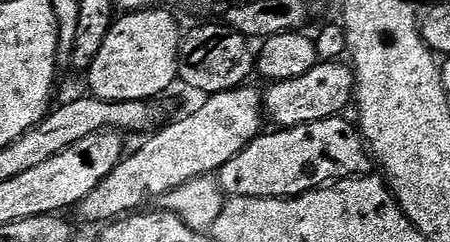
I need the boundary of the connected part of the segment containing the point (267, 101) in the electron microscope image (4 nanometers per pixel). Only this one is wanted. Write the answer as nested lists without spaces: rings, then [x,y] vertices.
[[[317,61],[310,73],[302,73],[302,77],[273,82],[272,87],[262,95],[262,110],[269,124],[277,128],[297,127],[323,119],[335,119],[341,114],[340,111],[347,103],[351,104],[354,99],[356,81],[354,71],[344,61]]]

